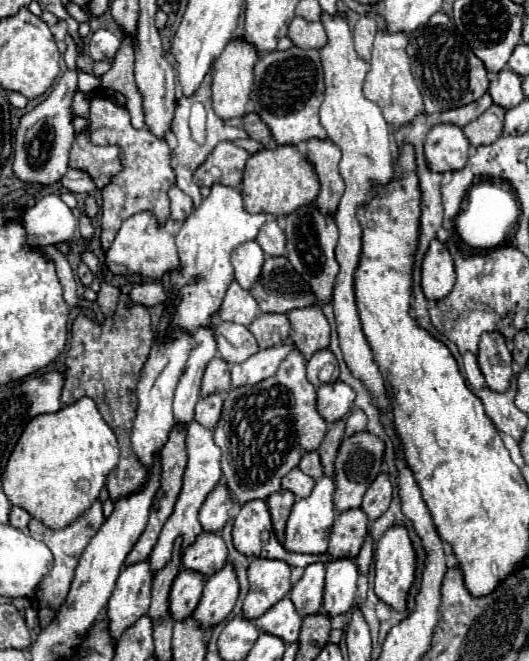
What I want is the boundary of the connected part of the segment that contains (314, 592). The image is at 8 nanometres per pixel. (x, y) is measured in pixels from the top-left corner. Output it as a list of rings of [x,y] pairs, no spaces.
[[[314,562],[304,568],[304,576],[300,582],[292,588],[290,600],[294,600],[294,606],[302,616],[308,616],[310,612],[320,612],[324,602],[324,564]]]

